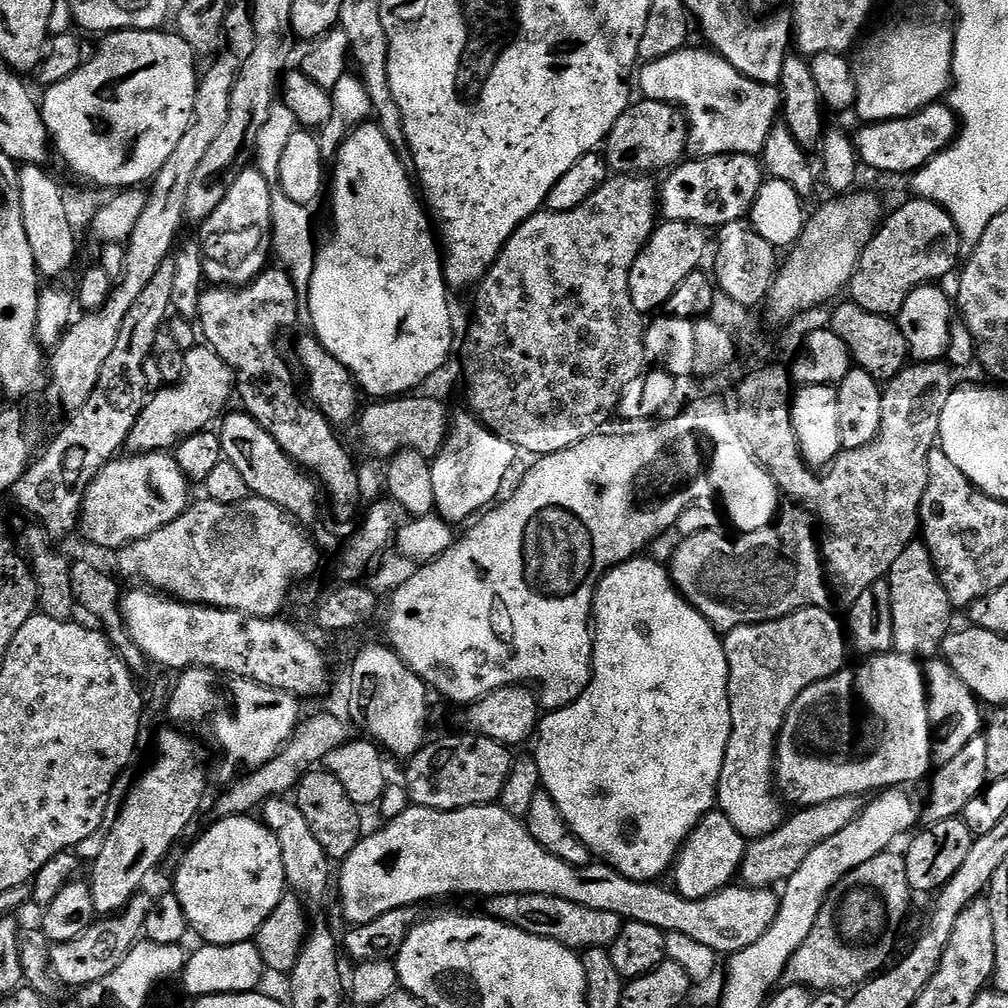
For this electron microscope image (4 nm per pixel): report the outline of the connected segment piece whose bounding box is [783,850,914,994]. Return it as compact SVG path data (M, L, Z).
M899 851L880 852L870 862L862 862L858 870L846 874L832 889L810 938L786 966L783 983L801 984L819 994L852 990L879 976L897 955L896 943L908 920L912 899L914 893L910 878L906 878L906 862Z

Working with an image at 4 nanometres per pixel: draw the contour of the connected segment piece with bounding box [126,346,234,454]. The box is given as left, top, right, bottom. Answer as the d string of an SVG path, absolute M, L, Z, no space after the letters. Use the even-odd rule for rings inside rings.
M207 346L194 347L184 354L184 361L186 362L186 370L180 383L164 386L155 393L145 404L138 422L134 422L134 430L130 430L126 445L129 453L145 454L175 449L178 442L187 439L188 436L211 429L225 415L226 409L229 407L227 404L234 400L232 371L230 366L226 366L226 362L222 362L222 358L218 358L214 349Z

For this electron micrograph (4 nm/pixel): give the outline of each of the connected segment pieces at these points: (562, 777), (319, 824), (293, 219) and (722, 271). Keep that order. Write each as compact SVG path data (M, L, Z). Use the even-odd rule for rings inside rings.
M633 558L627 560L625 564L619 564L616 568L611 568L600 579L600 584L596 588L596 597L592 603L591 619L594 621L594 639L592 642L592 675L588 688L581 696L570 705L569 708L557 708L549 711L547 715L541 719L538 725L538 738L540 741L536 744L534 755L538 762L538 770L540 771L540 782L543 791L549 792L554 798L554 802L558 802L558 810L562 810L562 818L566 818L566 822L570 826L570 830L574 830L574 834L578 834L578 838L582 838L582 842L586 842L586 846L592 852L593 857L597 861L603 862L615 872L622 873L626 878L631 880L643 880L645 882L656 882L661 879L660 875L664 871L671 869L675 865L677 857L680 855L685 841L696 827L700 825L701 820L717 807L716 791L718 790L718 782L722 774L722 762L726 758L726 746L730 742L730 734L732 733L732 715L730 714L730 694L728 693L728 663L726 662L726 650L724 649L724 641L721 633L712 627L712 623L706 618L702 618L702 614L698 614L698 610L694 610L694 606L690 606L687 600L676 591L669 569L664 568L656 560L640 560L644 558Z
M310 770L294 790L294 803L298 806L298 810L302 810L302 818L306 818L310 831L314 833L314 838L318 838L322 850L326 850L329 860L343 862L358 846L358 842L362 839L362 831L360 832L362 812L354 802L350 802L350 794L346 794L342 782L338 782L334 774L330 774L327 770Z
M277 102L272 108L270 118L266 126L262 126L262 134L258 134L256 143L255 167L266 178L268 185L272 187L272 252L278 259L279 267L287 272L294 282L297 292L307 293L310 286L310 278L314 274L318 243L312 237L312 216L307 207L292 199L286 198L286 194L280 185L279 170L282 167L282 154L286 151L286 142L298 131L298 125L294 114L282 102Z
M744 220L730 222L725 228L719 229L717 236L720 237L714 240L714 252L716 248L716 272L714 271L714 279L719 291L725 292L746 309L755 310L759 304L761 307L767 301L768 291L772 288L773 282L776 281L776 273L778 271L777 249L766 238L760 237L751 223Z

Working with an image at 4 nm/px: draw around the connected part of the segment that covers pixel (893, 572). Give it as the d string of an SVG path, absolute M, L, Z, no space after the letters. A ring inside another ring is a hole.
M913 542L902 550L898 562L887 574L890 594L892 595L894 640L893 649L899 655L913 658L932 658L944 647L944 639L953 631L952 615L954 609L940 581L928 545ZM928 656L928 657L924 657Z

